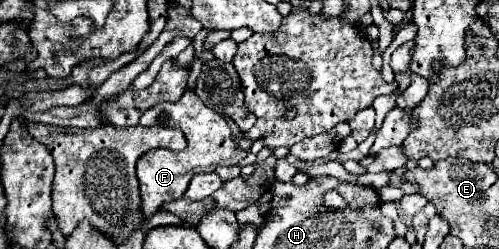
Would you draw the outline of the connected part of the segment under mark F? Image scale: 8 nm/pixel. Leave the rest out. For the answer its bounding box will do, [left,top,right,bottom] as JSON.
[136,90,246,218]

